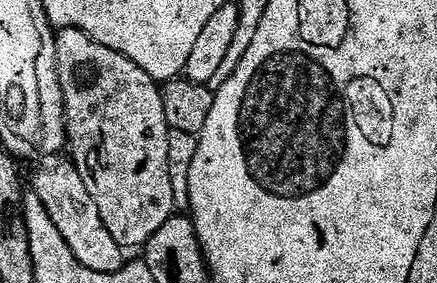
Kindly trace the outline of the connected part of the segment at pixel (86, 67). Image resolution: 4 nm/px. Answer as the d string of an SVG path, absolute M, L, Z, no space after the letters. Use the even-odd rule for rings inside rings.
M73 28L59 29L56 38L56 65L64 95L64 119L68 130L70 152L72 148L71 163L75 164L76 169L83 172L87 177L90 194L94 198L94 202L98 202L98 214L102 214L102 222L106 222L106 230L110 230L114 242L118 242L118 246L125 250L143 249L148 240L154 238L154 234L158 234L158 230L162 230L162 226L177 211L174 202L174 182L170 182L170 142L168 141L170 129L166 122L166 110L162 110L161 85L152 80L150 74L146 74L146 70L142 70L137 64L130 62L130 58L94 42L94 38L90 38L82 30L74 30Z

